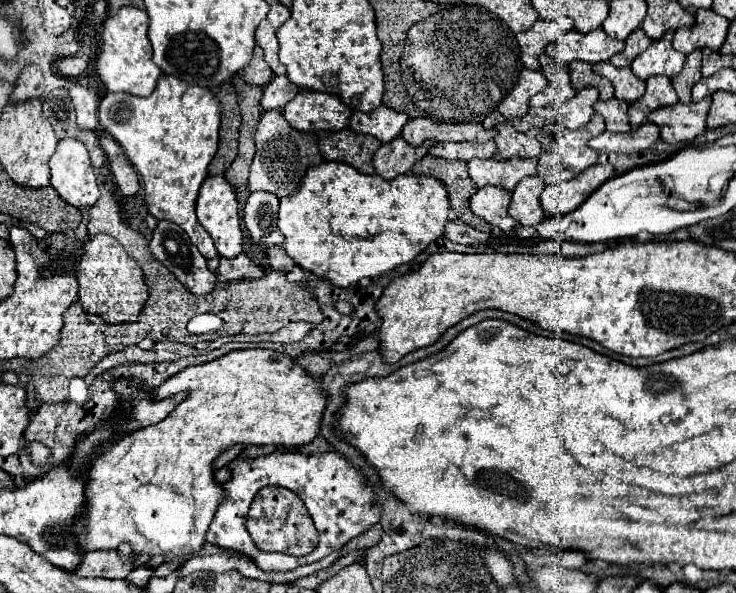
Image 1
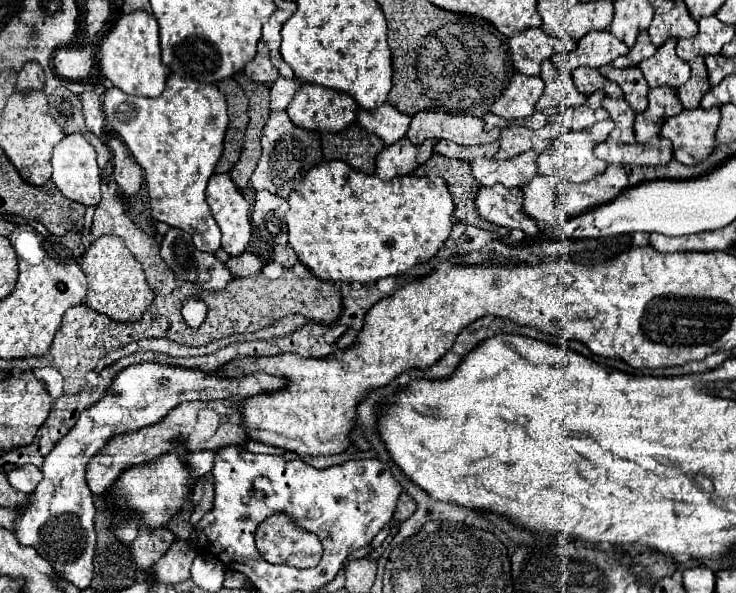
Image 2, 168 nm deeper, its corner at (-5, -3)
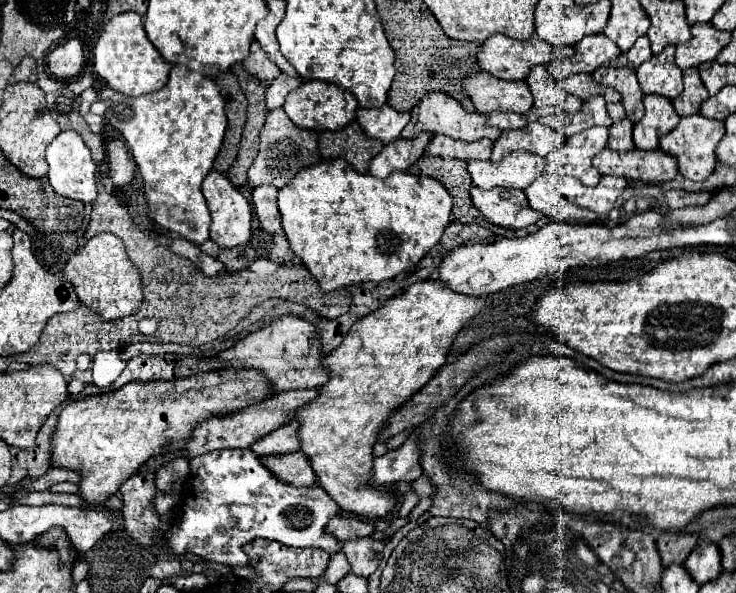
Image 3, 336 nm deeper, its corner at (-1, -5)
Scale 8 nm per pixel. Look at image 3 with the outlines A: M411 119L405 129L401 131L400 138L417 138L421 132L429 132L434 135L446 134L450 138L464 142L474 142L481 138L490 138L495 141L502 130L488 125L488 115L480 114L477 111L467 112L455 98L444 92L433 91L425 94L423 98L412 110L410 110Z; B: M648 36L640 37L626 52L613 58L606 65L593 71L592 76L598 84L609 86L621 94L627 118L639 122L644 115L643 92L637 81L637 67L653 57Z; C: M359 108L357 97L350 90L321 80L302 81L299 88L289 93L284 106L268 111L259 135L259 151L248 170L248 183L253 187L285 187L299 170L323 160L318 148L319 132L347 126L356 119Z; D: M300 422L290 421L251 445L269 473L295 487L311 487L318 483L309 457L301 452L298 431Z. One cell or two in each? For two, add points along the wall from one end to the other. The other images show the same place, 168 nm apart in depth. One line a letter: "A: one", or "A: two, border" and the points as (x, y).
A: one
B: two, border (607, 64), (611, 66), (625, 66), (635, 71)
C: two, border (283, 107), (286, 115), (296, 125), (318, 132)
D: two, border (299, 451), (293, 450), (286, 453), (258, 455)

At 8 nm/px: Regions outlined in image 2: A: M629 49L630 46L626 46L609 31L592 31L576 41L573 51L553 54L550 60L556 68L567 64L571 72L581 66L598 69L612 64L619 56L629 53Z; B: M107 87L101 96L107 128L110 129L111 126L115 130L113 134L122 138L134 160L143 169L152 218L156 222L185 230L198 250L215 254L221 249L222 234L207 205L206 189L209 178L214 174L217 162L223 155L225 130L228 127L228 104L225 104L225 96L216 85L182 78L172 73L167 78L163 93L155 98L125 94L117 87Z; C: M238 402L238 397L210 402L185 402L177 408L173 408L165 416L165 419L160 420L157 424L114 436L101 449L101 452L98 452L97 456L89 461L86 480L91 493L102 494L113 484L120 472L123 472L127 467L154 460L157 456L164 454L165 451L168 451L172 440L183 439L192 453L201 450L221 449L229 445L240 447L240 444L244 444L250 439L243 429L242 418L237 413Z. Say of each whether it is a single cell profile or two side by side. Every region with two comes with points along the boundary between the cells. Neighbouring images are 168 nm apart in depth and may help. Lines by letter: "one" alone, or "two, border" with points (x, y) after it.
A: one
B: one
C: one

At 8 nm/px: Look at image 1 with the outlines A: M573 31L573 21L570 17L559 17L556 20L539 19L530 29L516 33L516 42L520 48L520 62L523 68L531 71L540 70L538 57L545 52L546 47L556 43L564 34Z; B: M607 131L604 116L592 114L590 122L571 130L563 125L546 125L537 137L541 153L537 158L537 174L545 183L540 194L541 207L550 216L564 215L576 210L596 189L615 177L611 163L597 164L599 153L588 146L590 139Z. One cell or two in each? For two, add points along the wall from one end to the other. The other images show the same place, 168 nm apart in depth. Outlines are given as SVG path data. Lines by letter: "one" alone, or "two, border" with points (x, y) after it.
A: one
B: two, border (596, 164), (591, 164), (572, 178), (545, 185)

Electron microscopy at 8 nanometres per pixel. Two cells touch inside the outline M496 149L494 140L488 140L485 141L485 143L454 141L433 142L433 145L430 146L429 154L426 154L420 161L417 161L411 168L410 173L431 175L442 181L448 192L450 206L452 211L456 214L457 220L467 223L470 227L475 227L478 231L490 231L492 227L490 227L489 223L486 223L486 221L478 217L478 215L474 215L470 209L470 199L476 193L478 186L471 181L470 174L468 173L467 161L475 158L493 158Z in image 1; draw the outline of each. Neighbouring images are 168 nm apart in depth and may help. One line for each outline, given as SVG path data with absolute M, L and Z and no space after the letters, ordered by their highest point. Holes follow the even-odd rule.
M494 140L485 143L439 141L430 146L429 155L467 162L475 158L493 158L496 149Z
M426 154L413 165L410 173L431 175L442 181L457 220L467 223L470 227L475 227L478 231L483 232L492 229L489 223L486 223L478 215L474 215L470 209L470 199L476 193L478 186L471 181L467 162Z

